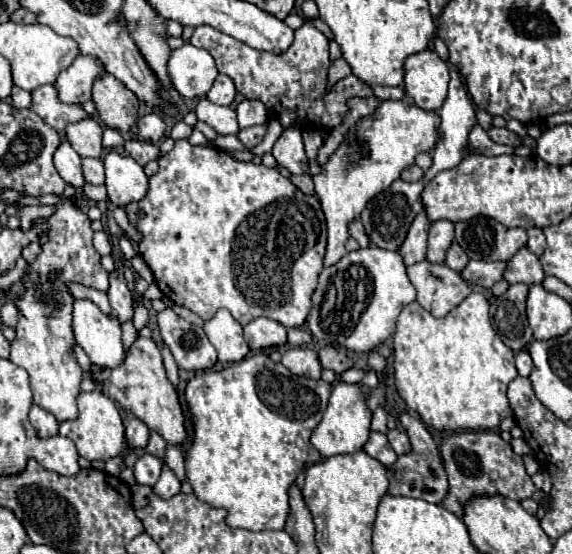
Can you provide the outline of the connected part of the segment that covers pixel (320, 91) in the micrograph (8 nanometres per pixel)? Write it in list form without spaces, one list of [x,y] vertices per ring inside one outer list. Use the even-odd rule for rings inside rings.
[[[305,21],[295,31],[295,39],[293,39],[291,47],[279,55],[267,53],[267,51],[257,51],[257,49],[233,39],[231,35],[225,35],[223,31],[215,29],[211,25],[195,27],[189,43],[209,51],[217,63],[219,73],[225,73],[227,77],[231,77],[237,91],[243,93],[245,99],[259,99],[267,107],[267,115],[271,119],[277,119],[279,111],[291,109],[297,113],[297,121],[303,123],[303,127],[331,131],[343,123],[343,119],[349,111],[349,107],[347,107],[349,99],[353,99],[353,97],[367,99],[373,95],[373,91],[367,83],[359,81],[357,77],[353,79],[351,75],[337,81],[329,91],[325,89],[327,87],[327,69],[331,65],[329,41],[309,21]]]

